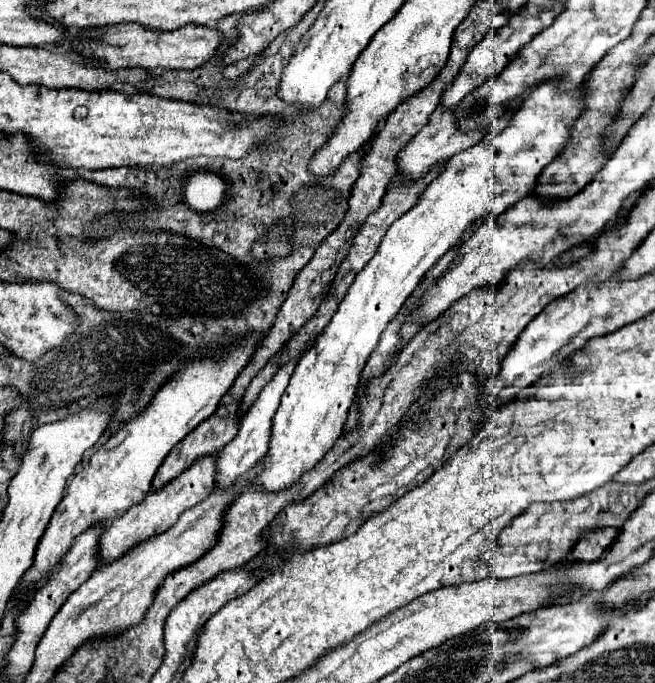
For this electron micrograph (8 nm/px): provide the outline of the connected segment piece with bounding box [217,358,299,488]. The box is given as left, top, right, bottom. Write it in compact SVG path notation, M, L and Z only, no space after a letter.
M289 360L287 364L283 364L277 374L273 376L273 380L261 390L261 394L257 396L257 400L249 406L249 410L245 412L245 418L241 420L241 428L237 432L237 436L219 452L219 462L217 462L217 486L225 488L229 484L233 484L233 480L237 480L239 474L247 472L249 468L253 468L257 464L257 460L261 460L267 450L269 450L269 438L271 438L271 424L273 424L273 416L279 408L281 396L289 384L289 378L297 366L297 360Z

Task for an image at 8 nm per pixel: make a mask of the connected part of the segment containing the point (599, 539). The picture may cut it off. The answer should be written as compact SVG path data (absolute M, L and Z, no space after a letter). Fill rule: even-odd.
M601 528L597 532L583 532L581 540L577 542L577 546L571 550L567 558L581 560L581 562L597 562L615 542L617 534L619 534L617 528Z

